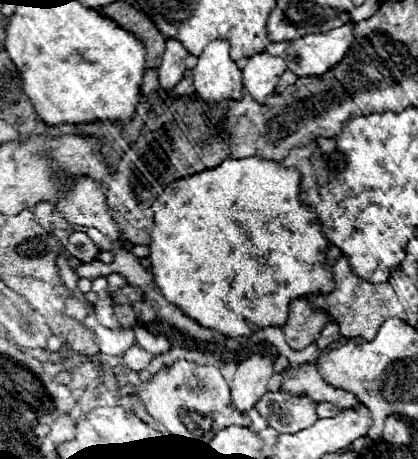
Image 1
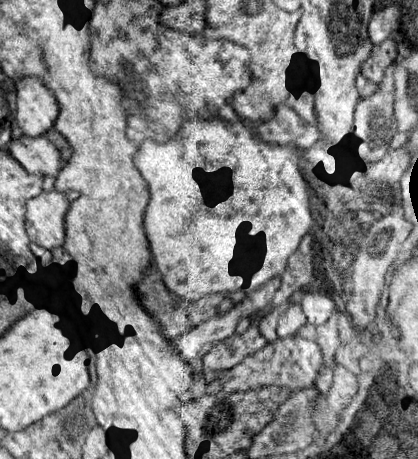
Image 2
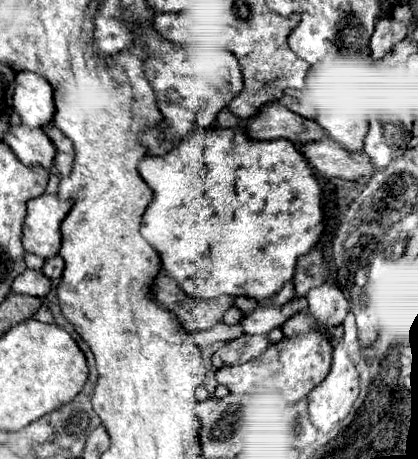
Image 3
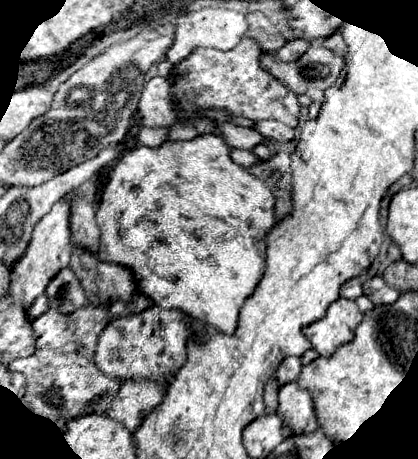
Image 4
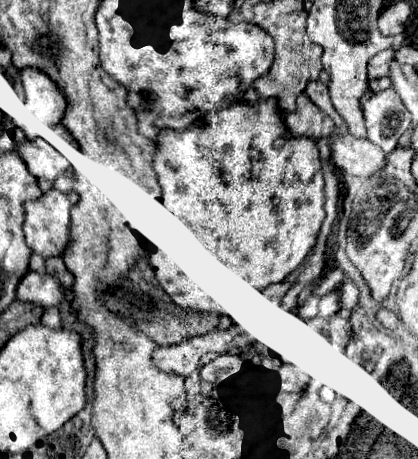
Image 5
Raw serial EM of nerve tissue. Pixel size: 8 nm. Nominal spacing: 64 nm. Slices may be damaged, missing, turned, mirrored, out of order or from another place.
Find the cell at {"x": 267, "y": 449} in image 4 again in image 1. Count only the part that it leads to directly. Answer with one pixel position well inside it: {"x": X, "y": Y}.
{"x": 309, "y": 55}

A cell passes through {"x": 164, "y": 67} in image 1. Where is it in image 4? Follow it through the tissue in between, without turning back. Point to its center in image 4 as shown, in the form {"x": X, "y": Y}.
{"x": 381, "y": 291}

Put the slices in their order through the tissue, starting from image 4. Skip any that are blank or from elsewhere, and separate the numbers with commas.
4, 3, 2, 5, 1

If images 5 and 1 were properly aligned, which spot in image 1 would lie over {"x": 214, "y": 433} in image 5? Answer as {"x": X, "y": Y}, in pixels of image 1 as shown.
{"x": 14, "y": 244}

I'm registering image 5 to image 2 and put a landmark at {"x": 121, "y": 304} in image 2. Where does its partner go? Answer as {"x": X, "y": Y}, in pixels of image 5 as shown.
{"x": 120, "y": 312}

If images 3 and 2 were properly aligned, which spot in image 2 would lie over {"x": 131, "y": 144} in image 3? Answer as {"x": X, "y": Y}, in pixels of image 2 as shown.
{"x": 122, "y": 135}

